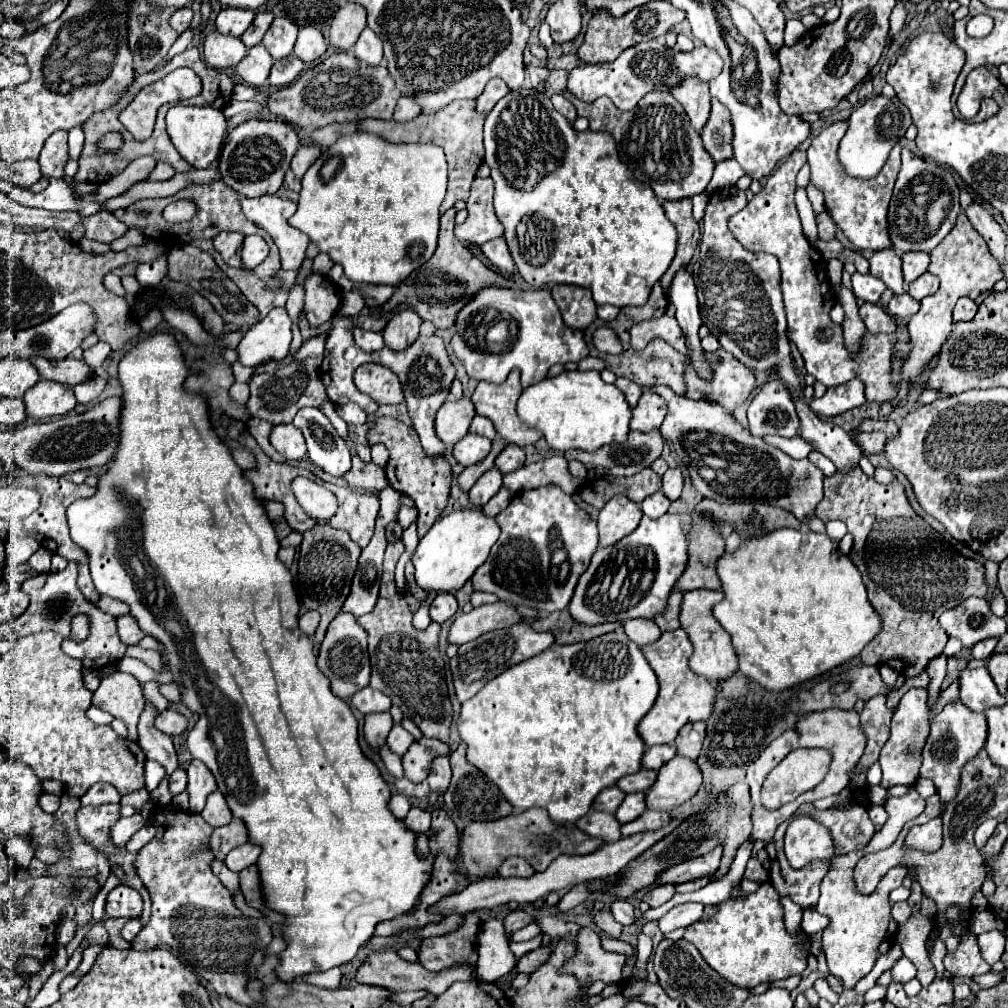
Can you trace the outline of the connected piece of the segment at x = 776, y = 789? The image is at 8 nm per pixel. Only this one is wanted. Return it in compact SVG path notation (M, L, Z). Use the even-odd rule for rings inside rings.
M824 749L792 751L792 755L768 773L760 793L762 805L774 811L800 797L804 791L810 791L828 773L828 763L832 763L832 755Z

